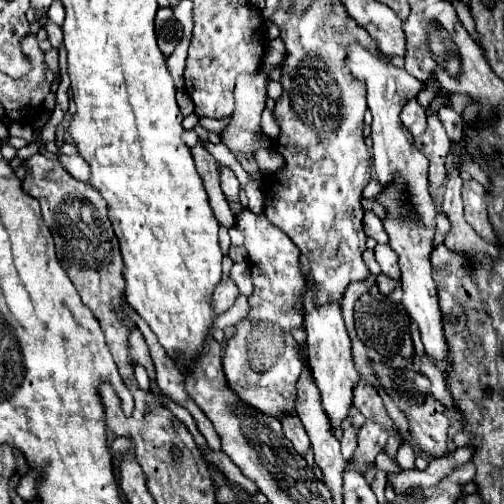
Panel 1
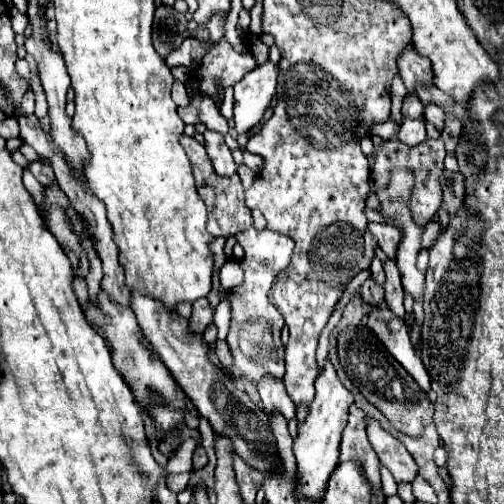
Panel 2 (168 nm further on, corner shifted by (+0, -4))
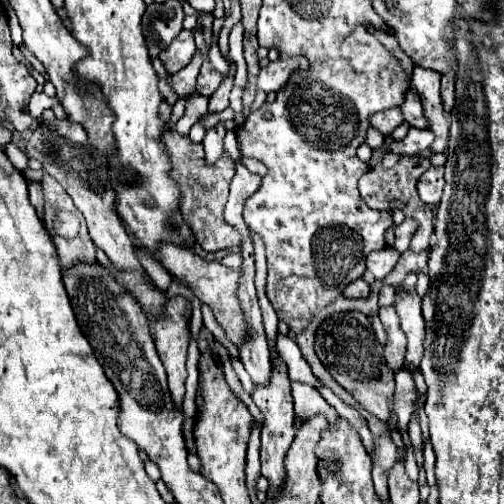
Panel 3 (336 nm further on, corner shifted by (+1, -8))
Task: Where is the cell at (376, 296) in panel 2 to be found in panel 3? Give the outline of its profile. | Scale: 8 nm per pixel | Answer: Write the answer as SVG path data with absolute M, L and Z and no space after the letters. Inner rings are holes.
M358 278L346 286L344 296L346 298L364 298L364 296L368 296L368 292L370 292L370 286L362 278Z

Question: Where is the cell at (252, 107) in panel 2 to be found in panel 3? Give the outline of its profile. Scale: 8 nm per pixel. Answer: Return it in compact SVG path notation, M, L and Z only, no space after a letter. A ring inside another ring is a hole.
M302 56L294 58L294 60L276 60L276 62L270 62L266 68L260 70L260 76L258 76L258 90L264 90L264 92L278 92L282 88L282 84L288 84L290 76L296 72L296 70L306 70L308 68L308 60Z

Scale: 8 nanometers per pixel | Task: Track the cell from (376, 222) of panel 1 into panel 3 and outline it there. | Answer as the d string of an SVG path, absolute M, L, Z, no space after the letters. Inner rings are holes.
M404 218L404 222L400 226L396 226L396 242L394 242L394 250L398 252L406 252L410 248L410 240L414 236L418 228L418 222L414 218Z

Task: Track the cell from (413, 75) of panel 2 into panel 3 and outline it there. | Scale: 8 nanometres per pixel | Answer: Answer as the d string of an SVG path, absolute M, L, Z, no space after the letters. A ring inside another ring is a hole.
M416 66L412 74L412 86L418 90L420 98L424 100L422 104L426 108L426 120L430 120L428 130L432 130L436 136L430 150L444 154L448 144L448 120L444 118L444 104L440 98L440 76L434 70Z

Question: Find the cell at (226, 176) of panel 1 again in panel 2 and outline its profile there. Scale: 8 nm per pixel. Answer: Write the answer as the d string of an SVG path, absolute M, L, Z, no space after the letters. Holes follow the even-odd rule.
M207 130L203 136L205 136L207 154L209 154L211 162L213 162L215 172L219 176L233 176L233 172L237 172L237 164L233 162L231 150L227 148L223 136L217 134L217 132L211 132L211 130Z

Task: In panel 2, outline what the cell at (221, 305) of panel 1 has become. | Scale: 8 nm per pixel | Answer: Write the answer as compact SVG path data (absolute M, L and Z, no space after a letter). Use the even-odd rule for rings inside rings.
M199 298L193 302L193 316L191 316L191 330L203 332L213 322L215 310L209 306L207 298Z

